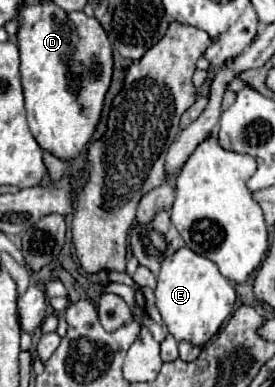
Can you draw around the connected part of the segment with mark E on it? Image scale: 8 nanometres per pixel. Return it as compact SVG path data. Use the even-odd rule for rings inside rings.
M180 248L172 258L162 262L156 286L156 308L162 314L164 326L178 342L186 340L192 346L204 346L232 314L234 300L234 284L220 274L212 260L190 248Z

